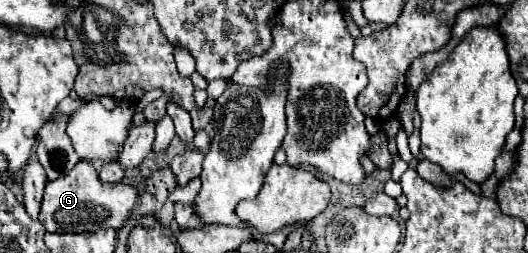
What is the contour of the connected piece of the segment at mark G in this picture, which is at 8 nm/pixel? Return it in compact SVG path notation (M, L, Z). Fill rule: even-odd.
M78 161L68 175L46 183L38 221L46 227L46 231L54 233L82 233L108 227L120 229L128 219L132 219L132 213L138 209L138 205L140 191L136 187L128 183L108 185L106 181L100 181L90 161Z

